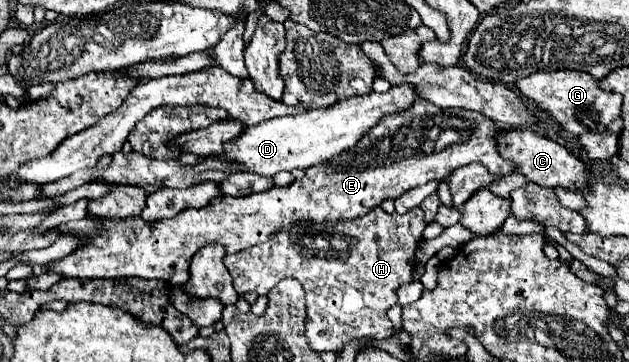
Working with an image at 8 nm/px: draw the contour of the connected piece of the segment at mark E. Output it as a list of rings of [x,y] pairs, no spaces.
[[[419,99],[407,113],[383,119],[357,143],[357,147],[327,163],[309,167],[303,179],[287,187],[273,187],[245,197],[215,197],[205,207],[187,207],[175,217],[153,223],[141,217],[129,217],[109,219],[109,227],[105,227],[105,219],[87,217],[85,229],[75,235],[85,235],[85,239],[91,241],[85,243],[85,247],[77,247],[73,255],[49,263],[45,269],[75,279],[143,277],[181,285],[189,279],[189,259],[209,243],[221,243],[227,253],[239,253],[267,241],[269,235],[277,231],[291,229],[299,221],[325,223],[357,219],[373,207],[379,207],[385,199],[395,199],[427,181],[443,179],[451,169],[469,163],[483,163],[487,171],[497,177],[509,175],[517,167],[497,151],[499,135],[503,133],[503,127],[485,119],[479,111],[437,107],[435,103]]]

